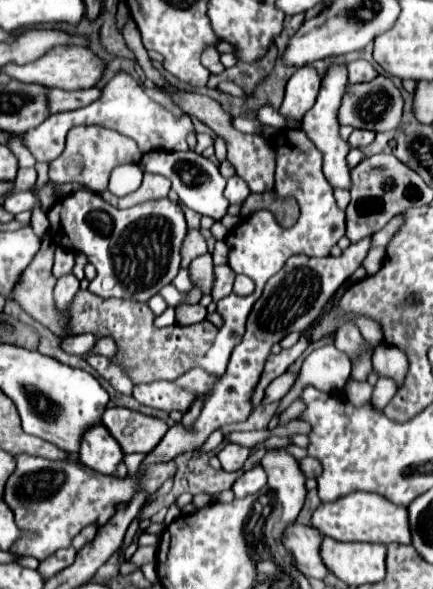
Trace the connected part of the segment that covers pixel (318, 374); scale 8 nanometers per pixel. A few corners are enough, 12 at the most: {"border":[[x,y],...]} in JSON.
{"border":[[332,341],[304,359],[300,377],[276,415],[306,385],[342,391],[350,377],[348,355]]}

